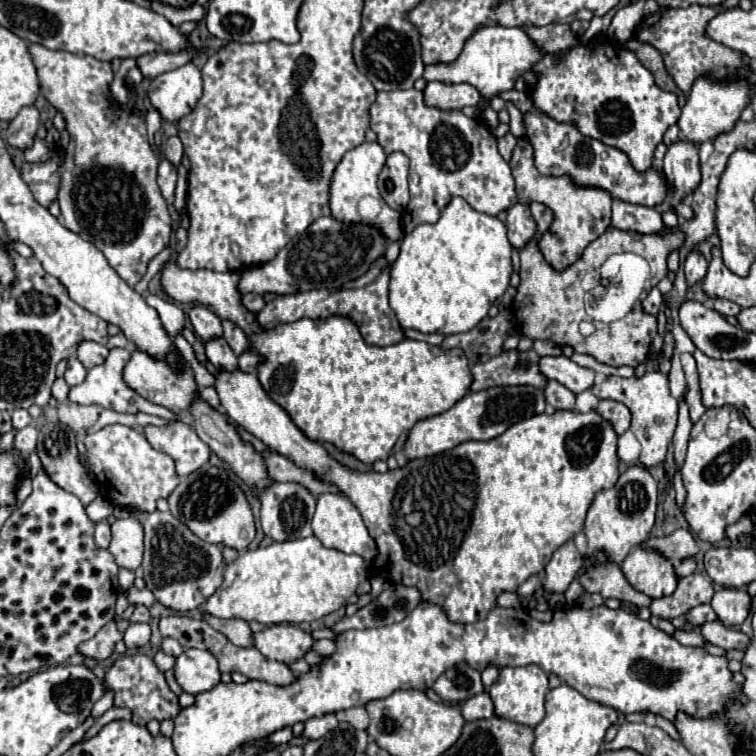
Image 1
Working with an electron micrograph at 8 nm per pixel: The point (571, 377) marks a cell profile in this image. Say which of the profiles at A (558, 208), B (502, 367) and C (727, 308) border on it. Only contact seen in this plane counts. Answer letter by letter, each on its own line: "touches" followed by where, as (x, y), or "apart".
A: apart
B: touches (540, 371)
C: apart

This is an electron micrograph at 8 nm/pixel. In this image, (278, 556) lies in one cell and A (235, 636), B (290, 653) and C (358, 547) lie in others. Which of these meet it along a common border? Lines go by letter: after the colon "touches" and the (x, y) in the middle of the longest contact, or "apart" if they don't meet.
A: touches (224, 618)
B: touches (282, 622)
C: touches (341, 550)

